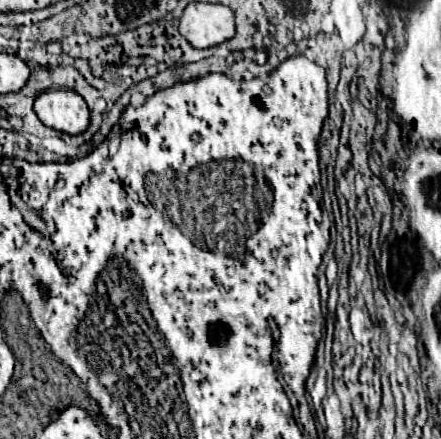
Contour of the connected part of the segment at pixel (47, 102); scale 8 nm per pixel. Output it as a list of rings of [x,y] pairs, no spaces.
[[[43,92],[35,100],[35,112],[45,126],[69,136],[83,134],[89,128],[89,108],[77,92]]]

